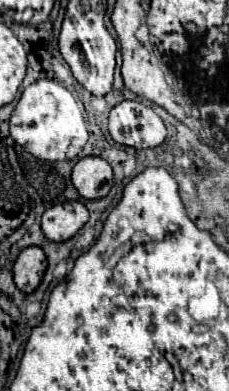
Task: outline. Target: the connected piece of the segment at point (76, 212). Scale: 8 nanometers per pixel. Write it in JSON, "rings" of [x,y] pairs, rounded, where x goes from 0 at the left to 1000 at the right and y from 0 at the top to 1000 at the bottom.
{"rings":[[[288,514],[253,519],[192,540],[183,550],[183,591],[218,616],[288,616],[323,606],[367,570],[384,565],[393,545],[349,514]]]}

